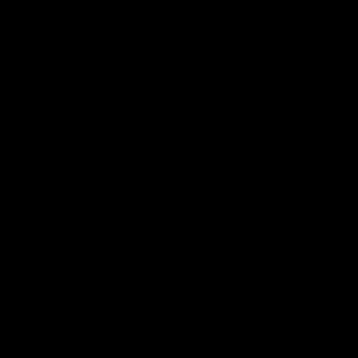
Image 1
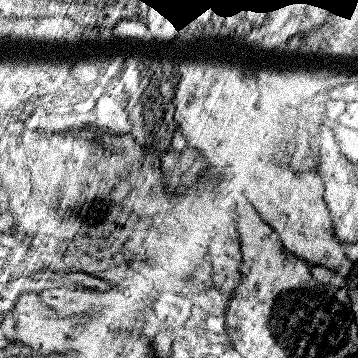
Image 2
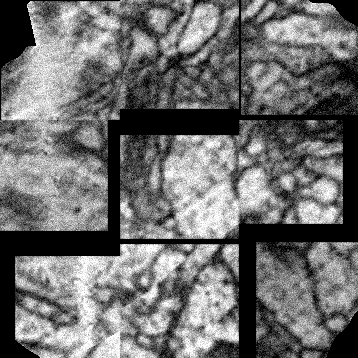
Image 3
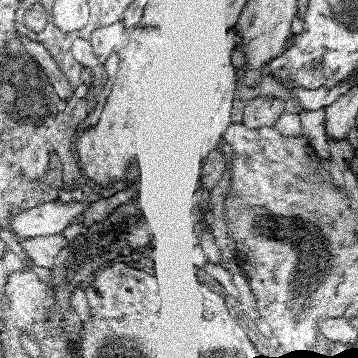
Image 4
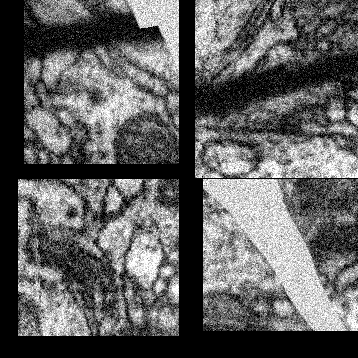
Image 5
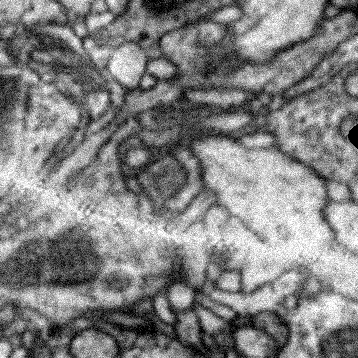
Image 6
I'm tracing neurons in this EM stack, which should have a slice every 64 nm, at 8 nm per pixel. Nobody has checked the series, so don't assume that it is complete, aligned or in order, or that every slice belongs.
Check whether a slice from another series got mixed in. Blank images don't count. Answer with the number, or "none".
none

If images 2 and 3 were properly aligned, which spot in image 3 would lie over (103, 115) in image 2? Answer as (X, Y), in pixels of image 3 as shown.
(70, 129)

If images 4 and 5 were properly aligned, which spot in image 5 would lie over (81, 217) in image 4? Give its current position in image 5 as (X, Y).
(137, 289)

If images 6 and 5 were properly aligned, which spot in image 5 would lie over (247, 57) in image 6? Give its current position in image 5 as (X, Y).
(307, 226)

